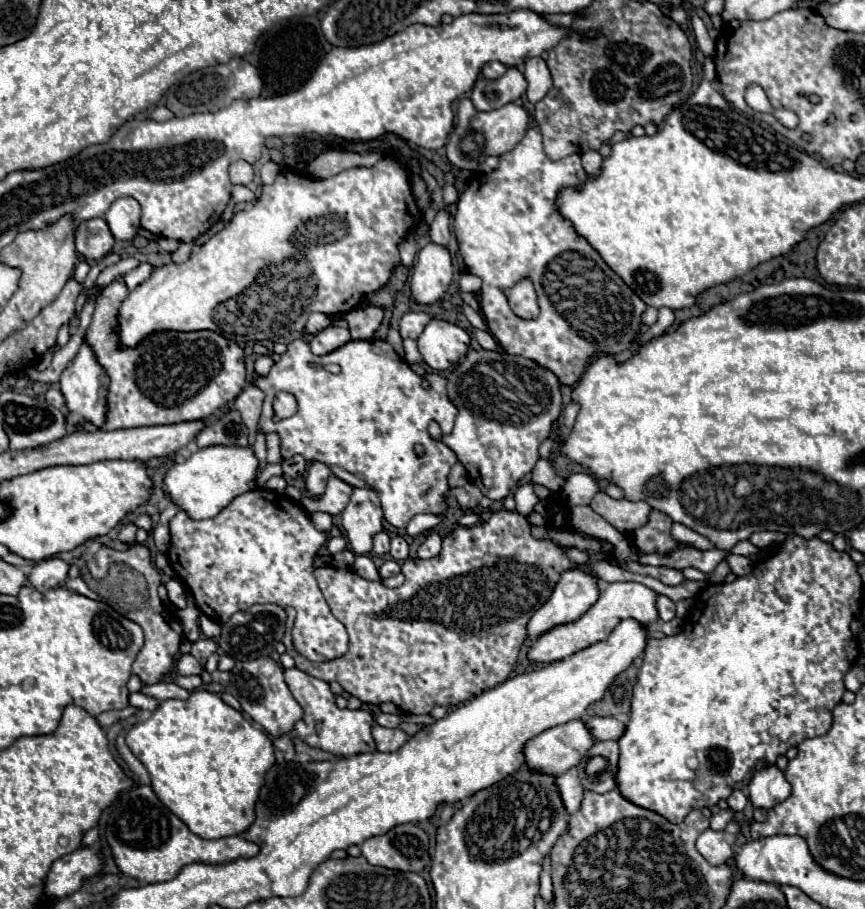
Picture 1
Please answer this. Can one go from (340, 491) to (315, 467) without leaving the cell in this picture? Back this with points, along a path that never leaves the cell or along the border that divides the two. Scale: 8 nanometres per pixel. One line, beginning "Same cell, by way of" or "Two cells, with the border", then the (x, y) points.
Two cells, with the border (306, 495), (311, 496), (313, 499), (322, 496), (322, 494), (324, 494), (325, 492), (328, 478), (331, 475)

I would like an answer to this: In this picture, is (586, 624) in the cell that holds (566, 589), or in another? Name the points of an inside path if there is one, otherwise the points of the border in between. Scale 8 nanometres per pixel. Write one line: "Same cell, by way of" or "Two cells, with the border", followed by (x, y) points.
Two cells, with the border (556, 626), (578, 620), (584, 612), (587, 612), (598, 601), (600, 592)

